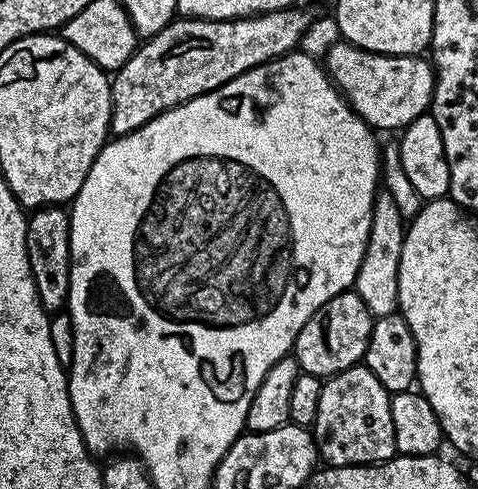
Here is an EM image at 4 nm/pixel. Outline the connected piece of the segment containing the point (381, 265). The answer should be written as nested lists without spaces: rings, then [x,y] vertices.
[[[379,189],[372,208],[372,228],[368,232],[368,248],[364,248],[364,260],[356,272],[353,284],[354,293],[364,300],[368,312],[375,318],[399,313],[398,277],[400,276],[400,252],[404,248],[407,219],[400,214],[390,191]]]

